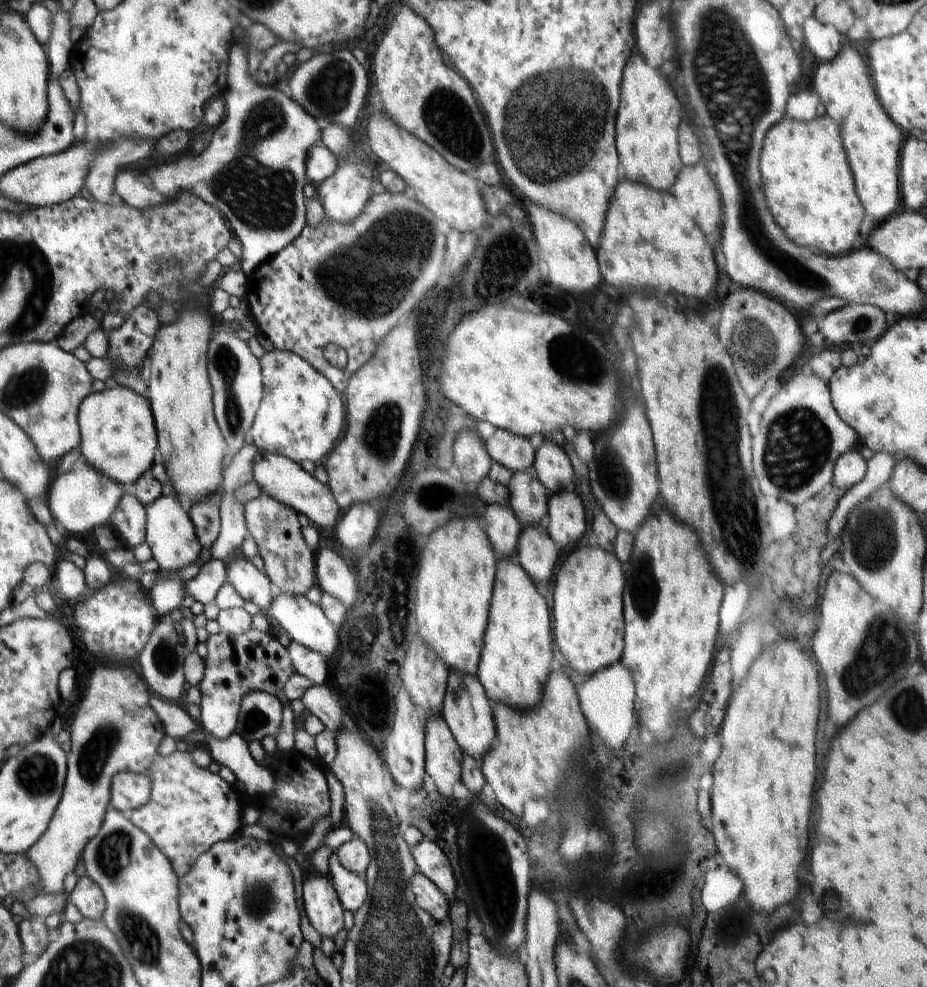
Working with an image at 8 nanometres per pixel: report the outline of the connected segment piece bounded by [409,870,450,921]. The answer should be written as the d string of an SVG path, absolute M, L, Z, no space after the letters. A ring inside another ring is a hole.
M416 870L409 882L416 904L434 920L443 921L449 916L447 896L424 873Z

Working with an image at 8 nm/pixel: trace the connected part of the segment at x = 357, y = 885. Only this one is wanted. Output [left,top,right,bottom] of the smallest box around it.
[324,852,368,913]

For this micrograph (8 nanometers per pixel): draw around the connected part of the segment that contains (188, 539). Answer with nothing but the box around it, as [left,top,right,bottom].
[146,490,200,570]

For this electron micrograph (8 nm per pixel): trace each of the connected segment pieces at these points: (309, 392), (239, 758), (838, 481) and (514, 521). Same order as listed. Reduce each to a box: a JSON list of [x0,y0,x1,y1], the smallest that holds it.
[[250,349,346,465],[206,733,275,800],[831,450,867,488],[482,504,522,558]]

